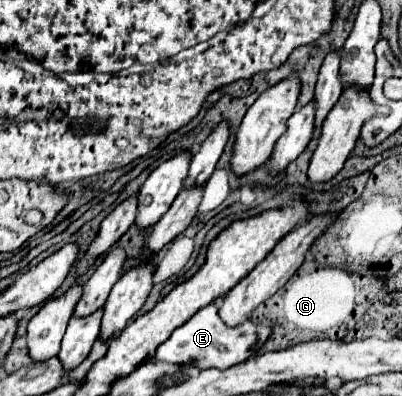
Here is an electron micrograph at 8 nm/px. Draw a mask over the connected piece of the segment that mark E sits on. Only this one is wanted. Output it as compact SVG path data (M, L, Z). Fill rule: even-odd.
M209 304L209 306L201 308L195 316L191 316L191 320L187 320L183 326L179 326L169 336L169 340L165 340L157 348L151 362L159 360L159 362L169 362L169 364L185 364L185 362L195 362L197 360L199 370L205 370L205 368L225 370L233 364L241 364L247 358L251 358L255 354L255 350L261 346L261 342L267 340L269 332L271 332L269 328L257 326L251 320L243 322L241 326L229 328L221 322L221 318L215 310L215 304Z

